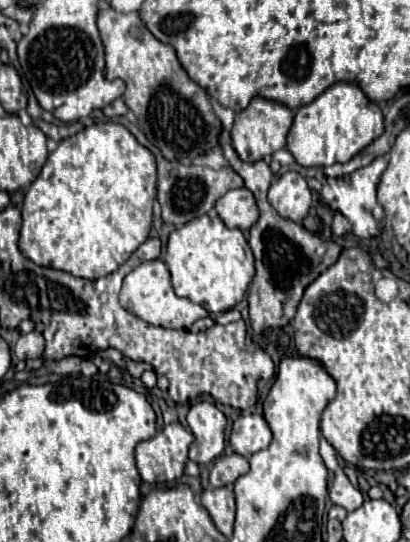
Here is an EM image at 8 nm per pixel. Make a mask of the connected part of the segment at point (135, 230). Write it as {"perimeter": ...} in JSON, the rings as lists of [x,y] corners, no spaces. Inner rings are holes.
{"perimeter":[[[109,121],[99,127],[89,127],[75,137],[63,139],[25,193],[21,211],[23,227],[18,244],[21,253],[37,265],[61,269],[81,279],[99,279],[113,273],[149,237],[155,183],[157,169],[153,153],[139,145],[123,125]]]}

